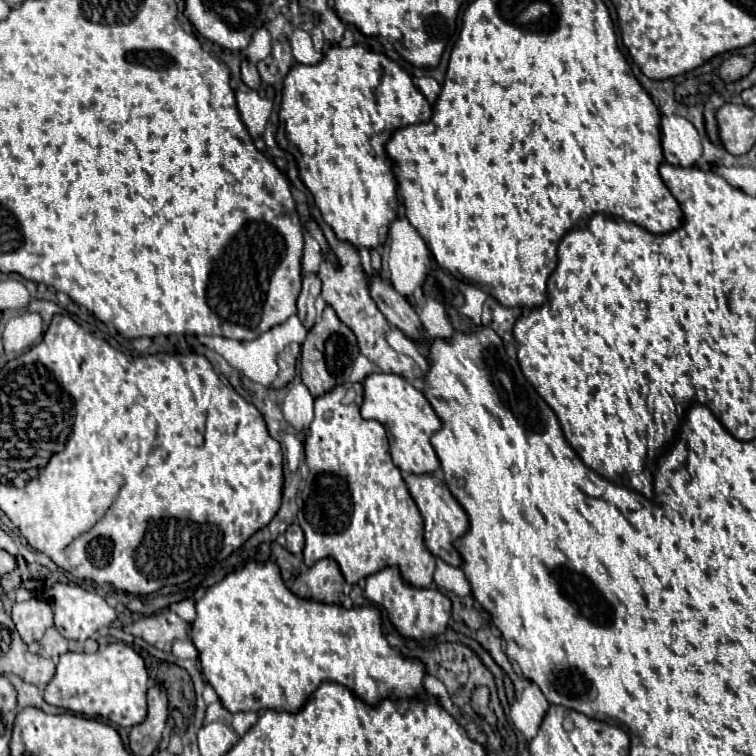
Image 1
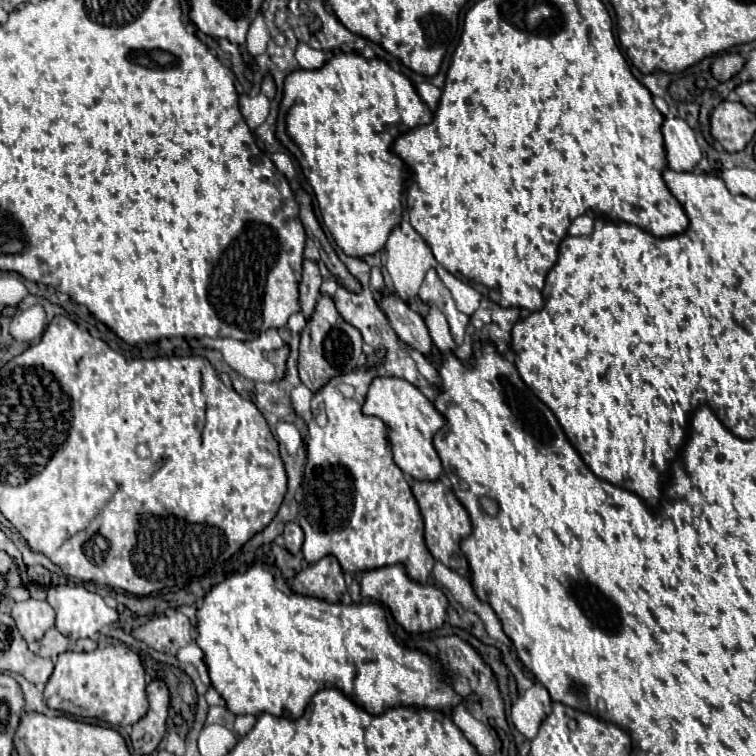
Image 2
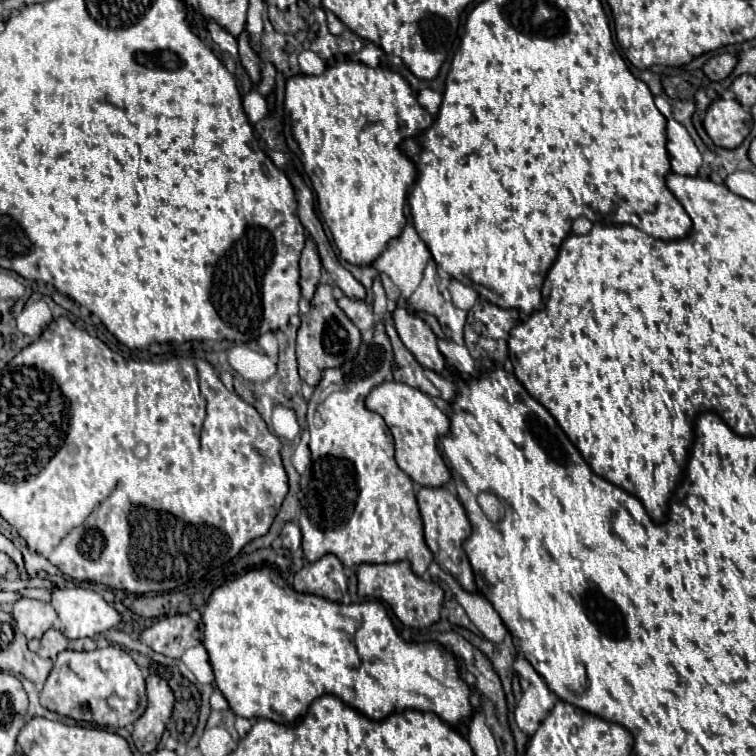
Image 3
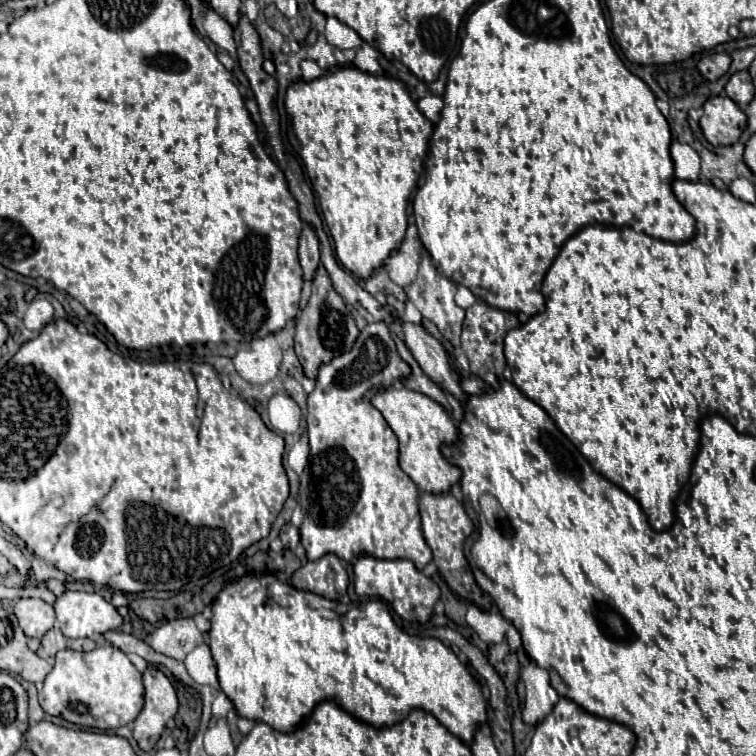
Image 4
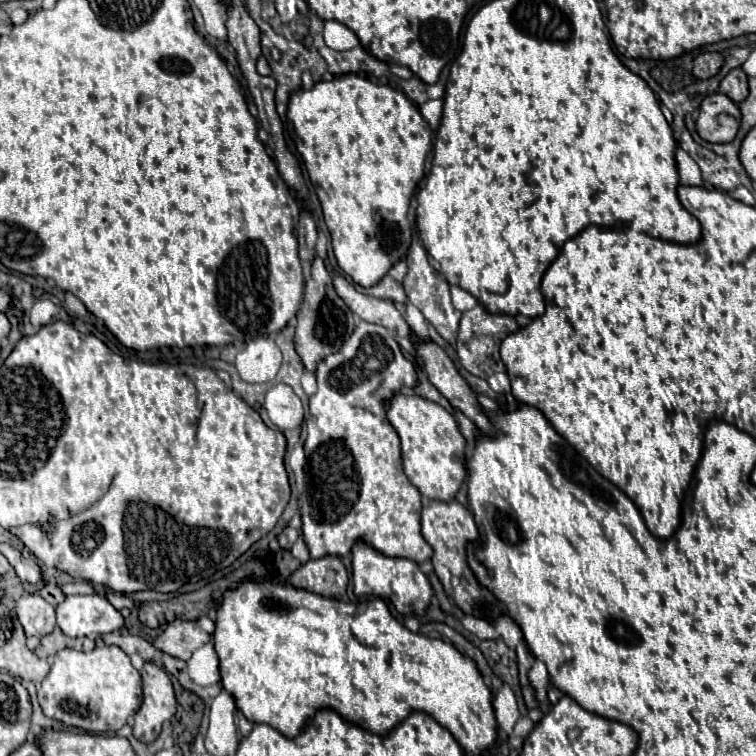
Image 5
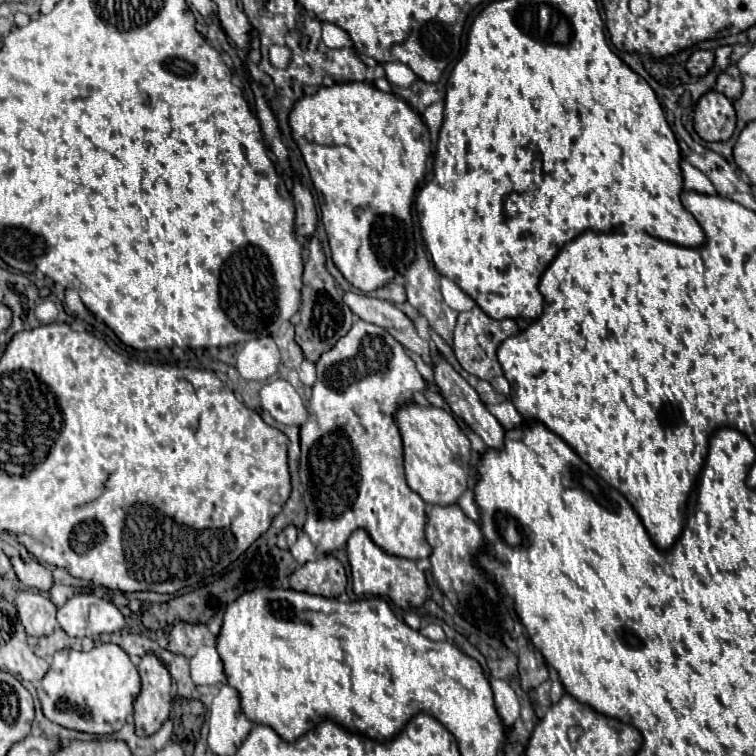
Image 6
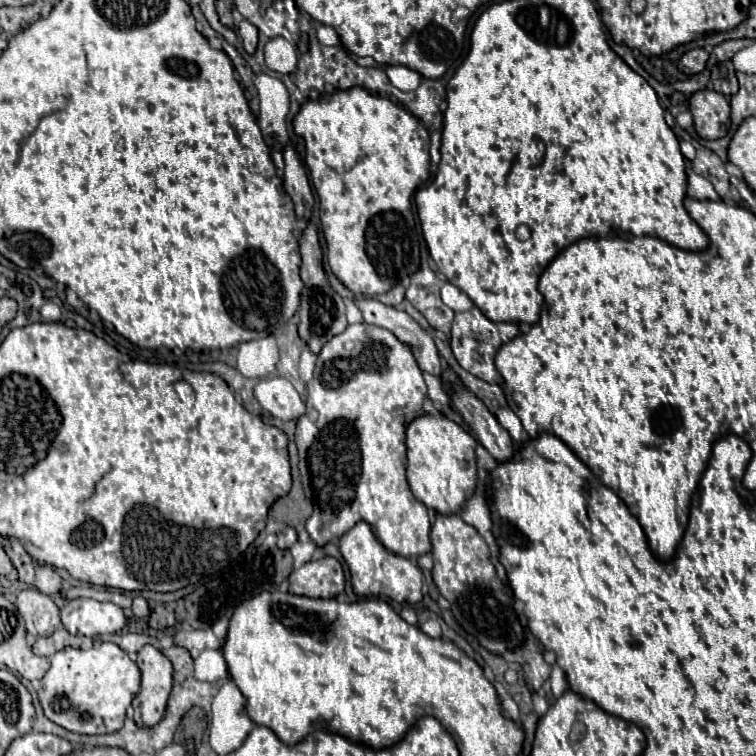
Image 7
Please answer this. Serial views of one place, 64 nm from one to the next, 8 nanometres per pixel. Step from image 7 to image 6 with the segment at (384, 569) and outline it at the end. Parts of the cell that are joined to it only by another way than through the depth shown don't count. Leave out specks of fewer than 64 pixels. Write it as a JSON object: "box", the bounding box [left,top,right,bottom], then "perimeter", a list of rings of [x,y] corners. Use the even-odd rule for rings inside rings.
{"box":[344,528,428,610],"perimeter":[[[358,528],[358,530],[354,530],[350,534],[344,550],[346,550],[348,562],[350,562],[350,568],[352,568],[350,572],[352,572],[354,594],[358,594],[358,596],[362,596],[362,594],[382,596],[382,598],[392,600],[402,610],[418,608],[426,600],[426,588],[428,588],[428,584],[426,584],[424,572],[418,570],[416,562],[408,560],[408,558],[386,554],[380,546],[376,546],[372,542],[370,534],[364,528]]]}

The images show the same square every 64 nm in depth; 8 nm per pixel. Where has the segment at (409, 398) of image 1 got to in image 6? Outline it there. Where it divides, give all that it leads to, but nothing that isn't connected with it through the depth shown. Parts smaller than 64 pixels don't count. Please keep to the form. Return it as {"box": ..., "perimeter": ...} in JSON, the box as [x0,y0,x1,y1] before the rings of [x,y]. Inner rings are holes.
{"box":[396,404,470,506],"perimeter":[[[410,404],[400,408],[396,422],[404,440],[404,466],[408,486],[426,502],[438,506],[456,504],[458,498],[468,490],[470,476],[470,440],[460,430],[458,422],[442,408]]]}

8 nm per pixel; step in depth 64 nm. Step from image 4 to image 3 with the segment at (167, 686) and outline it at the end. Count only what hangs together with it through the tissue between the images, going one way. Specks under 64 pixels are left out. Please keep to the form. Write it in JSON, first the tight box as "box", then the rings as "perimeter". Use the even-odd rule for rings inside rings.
{"box":[132,674,176,752],"perimeter":[[[148,674],[146,694],[148,706],[146,712],[134,722],[132,740],[140,752],[154,752],[162,738],[162,732],[166,730],[166,722],[172,716],[176,698],[168,682],[158,674]]]}

